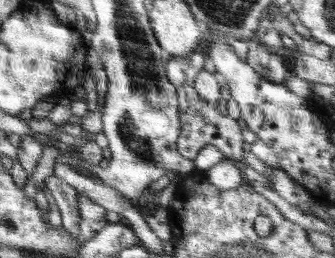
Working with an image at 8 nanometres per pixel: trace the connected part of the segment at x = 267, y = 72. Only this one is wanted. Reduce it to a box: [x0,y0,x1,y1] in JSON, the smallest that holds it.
[245,47,289,84]

